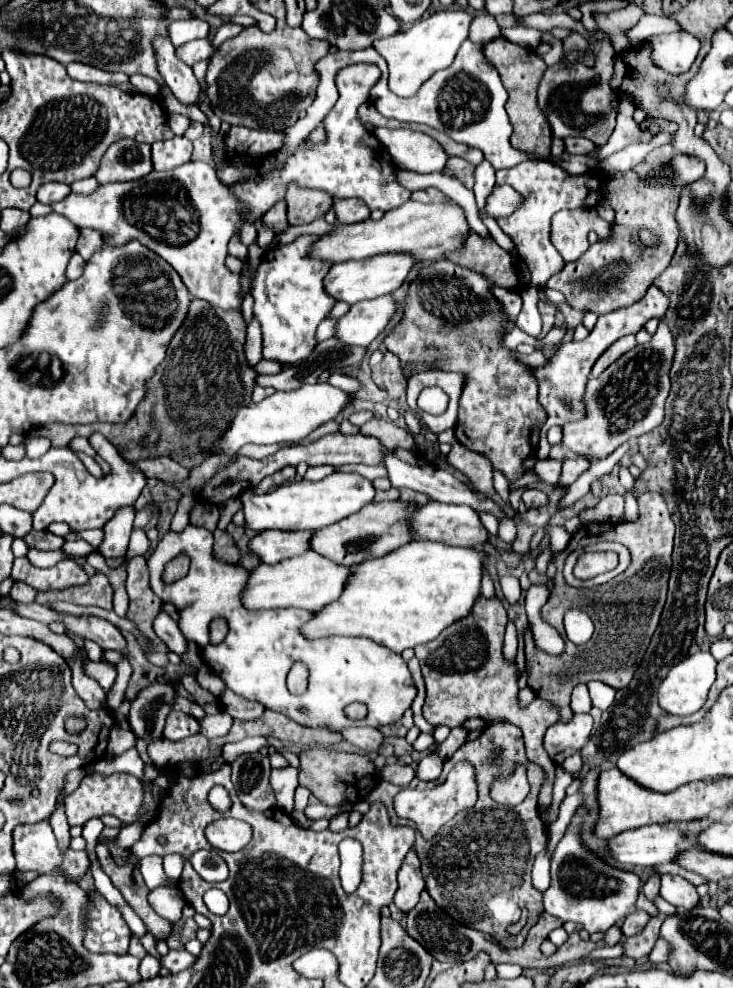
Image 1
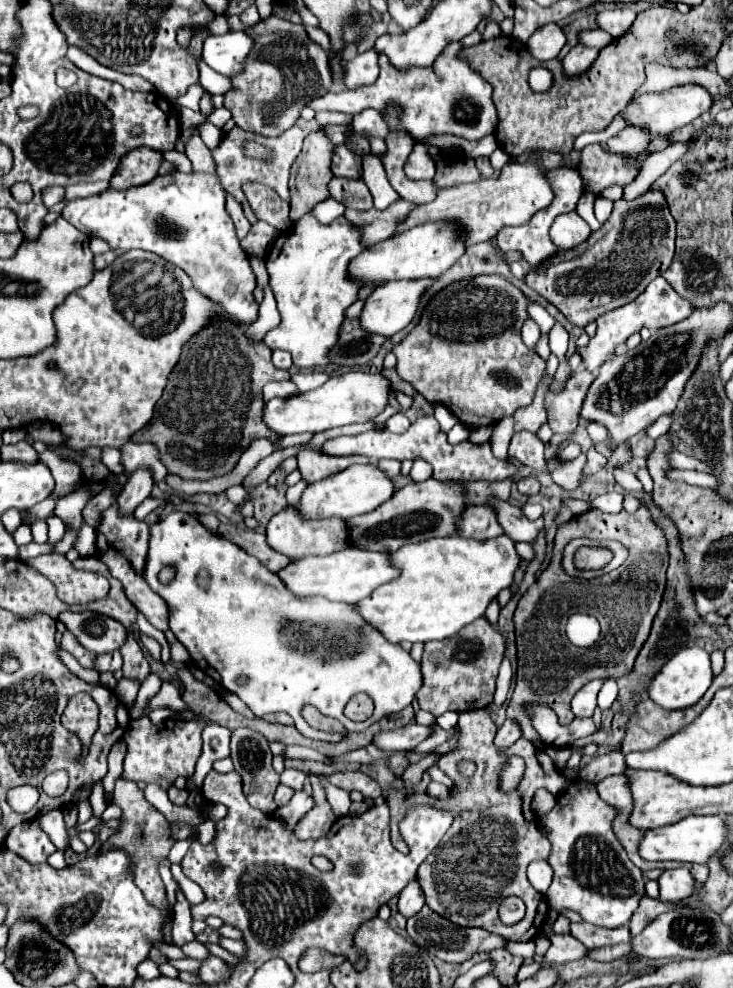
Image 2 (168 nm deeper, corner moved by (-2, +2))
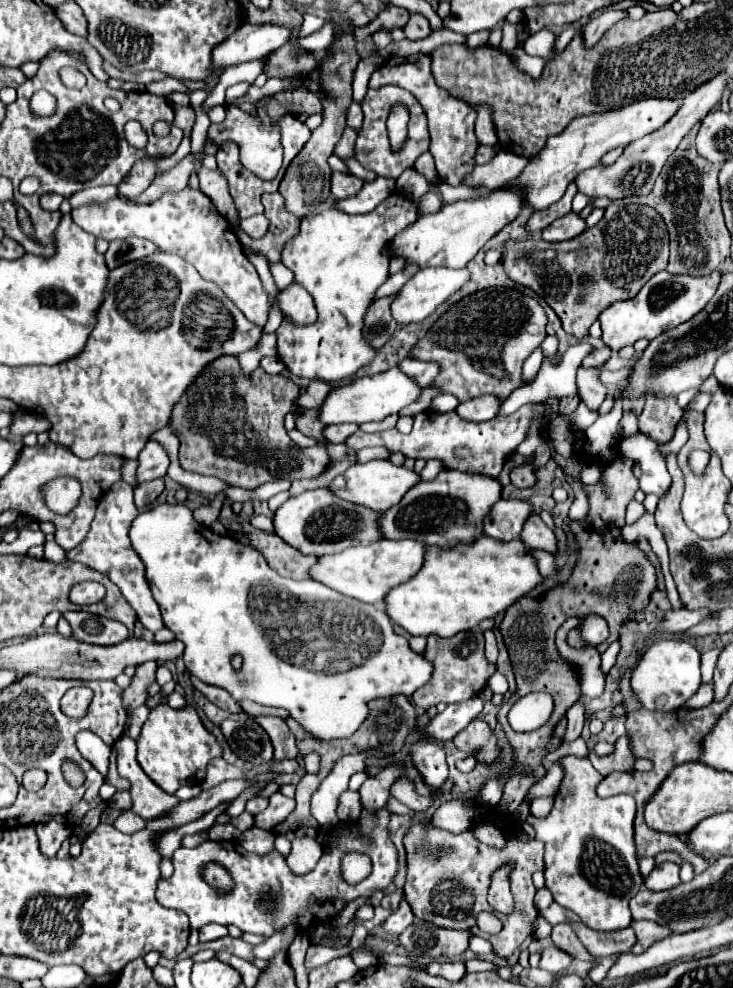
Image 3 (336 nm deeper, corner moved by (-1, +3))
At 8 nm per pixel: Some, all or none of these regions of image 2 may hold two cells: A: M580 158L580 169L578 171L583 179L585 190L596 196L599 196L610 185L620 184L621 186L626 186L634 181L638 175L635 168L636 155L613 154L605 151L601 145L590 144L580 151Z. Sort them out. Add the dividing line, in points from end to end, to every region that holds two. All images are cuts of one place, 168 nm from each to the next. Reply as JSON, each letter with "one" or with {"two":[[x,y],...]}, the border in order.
{"A":"one"}

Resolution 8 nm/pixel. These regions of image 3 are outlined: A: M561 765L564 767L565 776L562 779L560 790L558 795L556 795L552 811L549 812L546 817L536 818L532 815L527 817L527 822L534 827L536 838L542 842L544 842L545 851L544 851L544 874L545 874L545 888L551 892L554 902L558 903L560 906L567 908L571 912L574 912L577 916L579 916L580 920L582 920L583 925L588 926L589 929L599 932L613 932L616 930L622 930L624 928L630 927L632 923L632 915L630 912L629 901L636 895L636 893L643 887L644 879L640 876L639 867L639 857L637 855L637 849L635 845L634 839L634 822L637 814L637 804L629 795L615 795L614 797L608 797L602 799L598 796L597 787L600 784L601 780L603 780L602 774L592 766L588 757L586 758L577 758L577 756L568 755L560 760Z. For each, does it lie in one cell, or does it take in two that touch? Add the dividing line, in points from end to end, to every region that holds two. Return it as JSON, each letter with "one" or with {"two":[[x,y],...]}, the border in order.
{"A":"one"}

